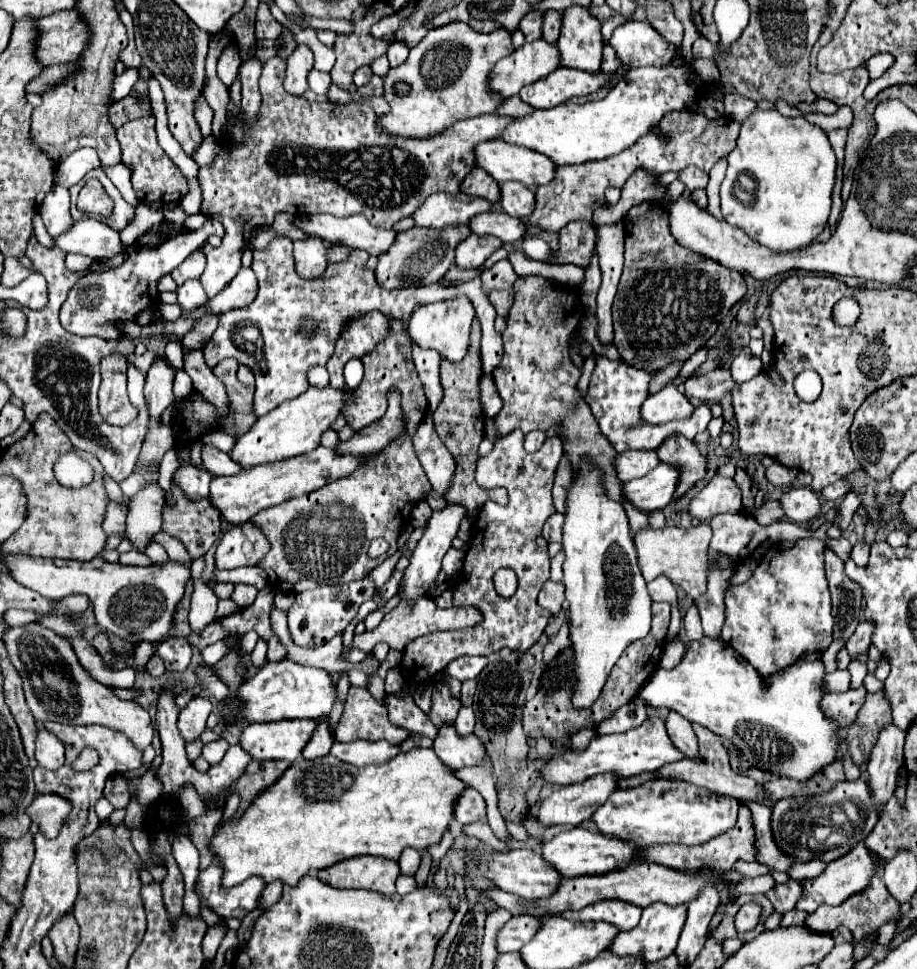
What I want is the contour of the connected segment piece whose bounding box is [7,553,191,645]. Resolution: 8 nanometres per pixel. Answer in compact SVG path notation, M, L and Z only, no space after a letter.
M101 553L87 563L71 559L13 555L11 559L7 559L7 567L11 567L11 573L15 575L15 579L19 579L19 583L49 599L63 599L71 593L89 595L97 625L105 633L117 635L119 639L133 645L141 641L157 643L169 637L177 605L183 599L187 581L191 579L191 563L179 563L169 559L167 563L153 565L153 573L129 573L129 567L119 563L107 563Z

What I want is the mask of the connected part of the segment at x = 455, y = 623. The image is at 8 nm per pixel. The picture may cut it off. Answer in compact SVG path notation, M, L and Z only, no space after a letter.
M422 597L417 600L415 605L407 605L407 603L399 603L393 611L389 611L383 621L379 623L379 627L375 627L373 631L365 631L363 635L355 635L351 649L361 649L365 653L373 651L373 647L381 641L385 641L391 649L403 651L407 647L407 643L411 643L415 637L421 635L429 635L435 631L457 631L457 629L471 629L477 627L479 621L483 619L483 615L475 609L475 613L437 613L437 605L433 603L431 597Z

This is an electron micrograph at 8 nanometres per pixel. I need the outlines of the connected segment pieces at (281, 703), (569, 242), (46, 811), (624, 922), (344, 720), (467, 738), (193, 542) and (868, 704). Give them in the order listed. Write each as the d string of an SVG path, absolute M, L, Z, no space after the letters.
M281 659L273 663L265 663L261 671L251 677L237 693L237 697L245 703L237 713L239 719L249 721L279 721L279 719L319 719L327 717L337 701L337 687L331 675L325 669L305 667L291 659Z
M569 223L559 231L559 251L553 263L573 263L579 267L589 265L595 235L591 223Z
M41 793L25 809L25 813L29 815L31 823L39 827L39 833L43 833L45 839L55 839L61 833L71 809L73 805L69 799L57 793Z
M605 899L599 903L591 903L579 911L563 911L561 915L573 921L607 921L615 923L621 931L627 931L639 923L641 907L619 899Z
M351 687L345 709L335 731L337 741L355 741L355 739L369 739L379 741L385 739L391 745L401 745L409 737L409 731L401 727L393 727L387 719L387 707L383 703L373 701L367 689Z
M441 725L433 749L437 757L453 769L477 765L483 759L481 741L475 735L459 735L453 725Z
M171 481L171 495L173 495L175 503L173 505L165 503L165 507L163 507L163 531L177 537L185 545L185 549L189 551L191 557L201 557L203 553L209 551L209 547L217 541L217 537L221 533L221 513L215 509L209 495L199 501L191 501L181 491L181 487L173 481Z
M867 693L867 701L861 707L857 719L847 729L847 747L855 765L869 763L871 749L875 747L879 733L891 723L891 709L883 699L883 693Z

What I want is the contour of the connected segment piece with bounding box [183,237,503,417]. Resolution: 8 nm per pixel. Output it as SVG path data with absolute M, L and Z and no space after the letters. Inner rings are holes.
M287 237L275 239L267 251L253 251L253 265L251 269L257 275L259 281L259 293L255 301L243 309L231 309L223 315L219 315L219 327L215 329L211 341L203 347L203 353L199 349L191 349L183 355L183 369L193 379L193 389L199 389L207 401L211 401L219 415L229 413L229 400L225 395L223 383L213 375L213 367L227 359L235 357L239 363L247 365L257 381L255 391L255 413L257 417L269 413L277 405L281 405L287 399L295 399L303 391L307 391L309 381L307 373L315 365L327 365L329 357L335 351L335 343L349 325L351 319L359 319L371 311L381 311L387 315L387 319L409 319L415 307L441 301L441 299L453 299L459 295L465 295L473 307L481 329L481 359L483 359L483 371L491 373L495 363L499 363L503 353L503 341L501 335L495 333L493 321L495 321L495 309L489 305L487 295L481 291L481 281L475 283L463 283L459 287L441 287L441 285L425 285L425 287L399 287L399 289L383 289L375 281L375 273L365 267L369 259L367 251L361 249L349 249L349 255L345 261L329 263L325 273L313 279L303 279L295 269L293 249L291 241ZM247 327L257 327L263 343L253 343L243 337L243 331Z

